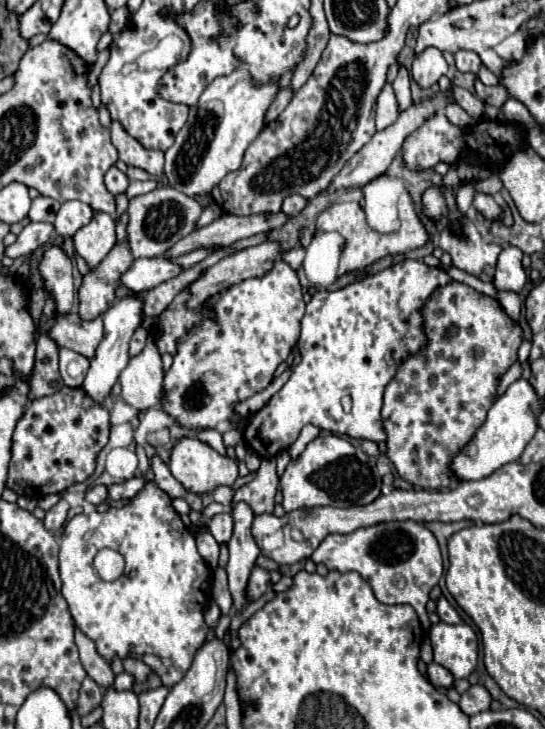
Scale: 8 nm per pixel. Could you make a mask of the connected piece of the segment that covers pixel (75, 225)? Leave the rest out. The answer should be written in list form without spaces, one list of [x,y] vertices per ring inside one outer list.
[[[68,200],[58,210],[58,220],[54,220],[54,228],[60,236],[72,238],[82,226],[86,226],[94,218],[94,210],[80,202],[80,200]]]

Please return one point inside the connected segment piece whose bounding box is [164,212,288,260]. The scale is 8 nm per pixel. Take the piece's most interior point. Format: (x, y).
(223, 231)

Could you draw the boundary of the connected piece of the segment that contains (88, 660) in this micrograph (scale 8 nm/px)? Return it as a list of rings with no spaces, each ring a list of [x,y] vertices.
[[[76,630],[76,646],[80,650],[80,662],[86,670],[86,674],[100,686],[100,688],[110,688],[114,684],[114,672],[110,664],[98,656],[92,640],[88,640],[80,630]]]

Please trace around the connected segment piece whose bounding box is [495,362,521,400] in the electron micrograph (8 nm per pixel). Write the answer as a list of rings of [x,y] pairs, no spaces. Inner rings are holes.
[[[516,362],[507,370],[507,372],[502,377],[500,384],[497,388],[495,400],[500,398],[502,394],[504,394],[508,386],[510,386],[510,384],[512,384],[520,377],[521,377],[521,366],[518,362]]]

